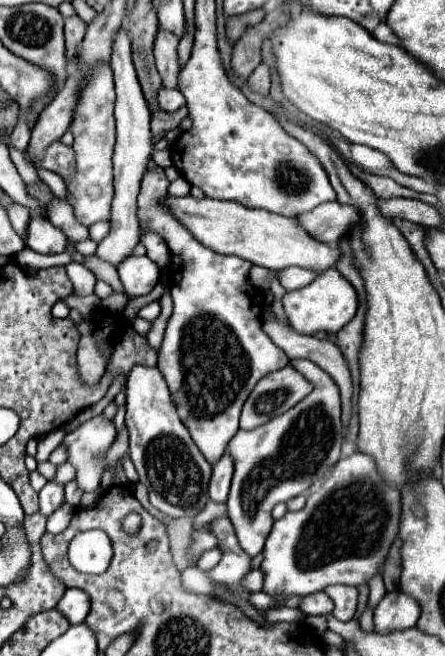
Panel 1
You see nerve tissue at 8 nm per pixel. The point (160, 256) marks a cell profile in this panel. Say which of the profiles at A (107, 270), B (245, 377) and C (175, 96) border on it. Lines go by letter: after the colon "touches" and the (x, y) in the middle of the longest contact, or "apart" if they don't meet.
A: apart
B: touches (163, 242)
C: apart

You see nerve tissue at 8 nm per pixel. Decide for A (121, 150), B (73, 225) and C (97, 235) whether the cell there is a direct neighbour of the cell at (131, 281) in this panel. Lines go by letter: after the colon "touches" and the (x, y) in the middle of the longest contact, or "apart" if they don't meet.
A: touches (124, 259)
B: apart
C: apart

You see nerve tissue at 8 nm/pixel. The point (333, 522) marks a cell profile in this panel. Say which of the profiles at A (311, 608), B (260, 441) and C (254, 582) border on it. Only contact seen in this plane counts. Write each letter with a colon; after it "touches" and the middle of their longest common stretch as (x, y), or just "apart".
A: touches (312, 593)
B: touches (267, 535)
C: touches (263, 577)

